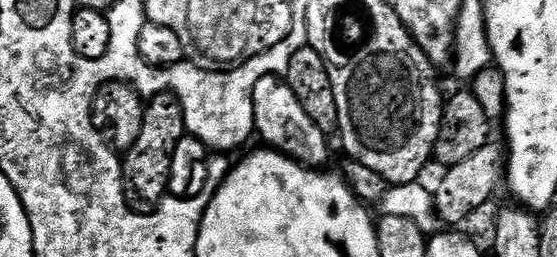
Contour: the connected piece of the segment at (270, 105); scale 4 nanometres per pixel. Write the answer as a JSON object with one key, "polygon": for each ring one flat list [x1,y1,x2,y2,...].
{"polygon":[[268,75,255,85,253,112,255,113,253,126,259,139,261,135,262,141,265,142,262,144,266,148,280,151,305,167,321,169,326,166,324,163,329,159,329,143,325,140,328,139,327,133,319,129,319,125,311,121,311,117,307,117,303,105,299,105,299,97,295,97,295,93,284,78]]}

